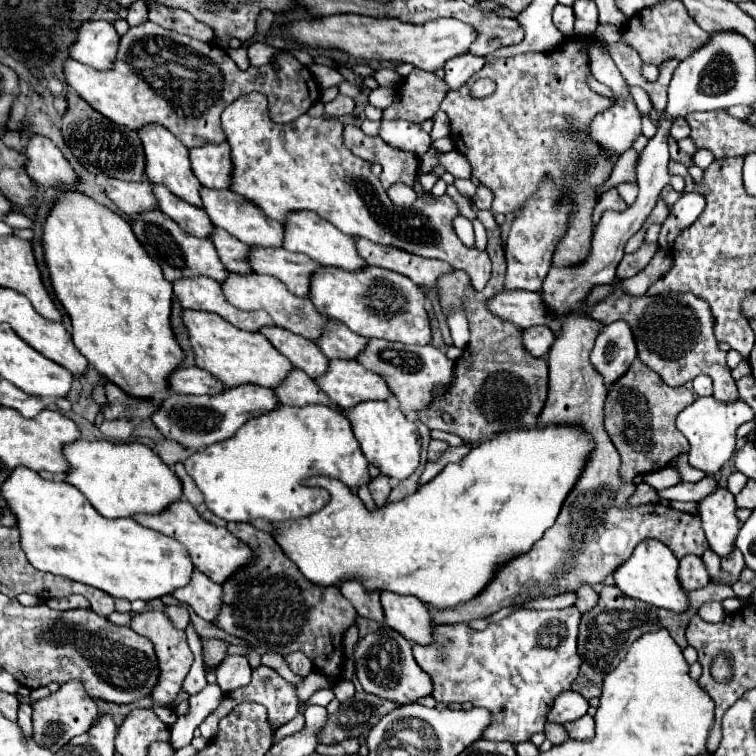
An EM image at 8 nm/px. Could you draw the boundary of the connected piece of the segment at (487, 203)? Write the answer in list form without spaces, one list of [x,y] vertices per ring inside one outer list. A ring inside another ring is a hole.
[[[479,185],[473,201],[475,201],[475,205],[477,205],[479,209],[489,209],[489,207],[491,207],[491,191],[485,189],[485,185]]]

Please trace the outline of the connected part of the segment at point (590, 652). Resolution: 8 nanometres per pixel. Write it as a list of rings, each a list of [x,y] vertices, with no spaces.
[[[709,583],[703,589],[691,591],[689,593],[689,601],[691,601],[691,609],[685,613],[673,613],[673,611],[665,611],[659,607],[653,607],[649,603],[641,603],[637,599],[629,599],[627,595],[621,595],[621,591],[617,591],[615,585],[605,585],[599,593],[599,603],[597,607],[581,617],[581,627],[579,627],[579,655],[581,655],[581,671],[577,675],[577,679],[573,681],[573,691],[583,695],[587,701],[593,697],[601,695],[601,685],[603,679],[609,671],[613,671],[617,667],[617,663],[621,663],[621,659],[625,657],[625,653],[629,651],[631,643],[635,639],[639,639],[641,635],[649,633],[649,631],[659,631],[659,629],[667,629],[673,637],[675,643],[685,649],[687,647],[687,639],[685,639],[685,629],[689,619],[697,613],[697,609],[705,603],[705,601],[723,601],[727,597],[737,597],[733,593],[731,587],[727,585],[715,585]]]

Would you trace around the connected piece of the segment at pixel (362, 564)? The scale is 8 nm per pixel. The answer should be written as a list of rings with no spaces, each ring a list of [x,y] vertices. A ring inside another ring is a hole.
[[[547,425],[543,429],[517,427],[517,431],[503,431],[473,447],[461,461],[447,463],[435,479],[421,485],[413,495],[377,507],[375,511],[369,511],[345,483],[329,477],[309,477],[305,481],[307,485],[319,485],[329,491],[329,503],[305,519],[271,523],[275,527],[273,537],[281,543],[285,555],[297,563],[299,571],[319,587],[339,587],[343,581],[357,579],[365,591],[413,595],[433,609],[449,609],[475,599],[505,563],[531,551],[533,543],[553,527],[593,447],[591,435],[579,425]]]

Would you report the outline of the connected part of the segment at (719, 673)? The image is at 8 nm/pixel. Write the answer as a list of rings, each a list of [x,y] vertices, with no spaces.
[[[717,657],[715,663],[713,663],[713,677],[715,679],[727,679],[731,675],[729,671],[729,663],[725,663],[727,659],[725,657]]]

